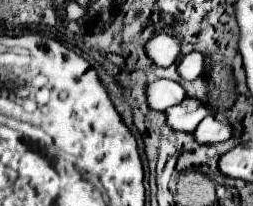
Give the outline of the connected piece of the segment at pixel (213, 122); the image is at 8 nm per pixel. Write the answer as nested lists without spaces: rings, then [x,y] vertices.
[[[211,112],[193,134],[195,134],[197,142],[201,142],[201,144],[215,144],[215,142],[229,140],[233,136],[233,132],[235,132],[235,128],[231,126],[231,122],[225,116]]]

